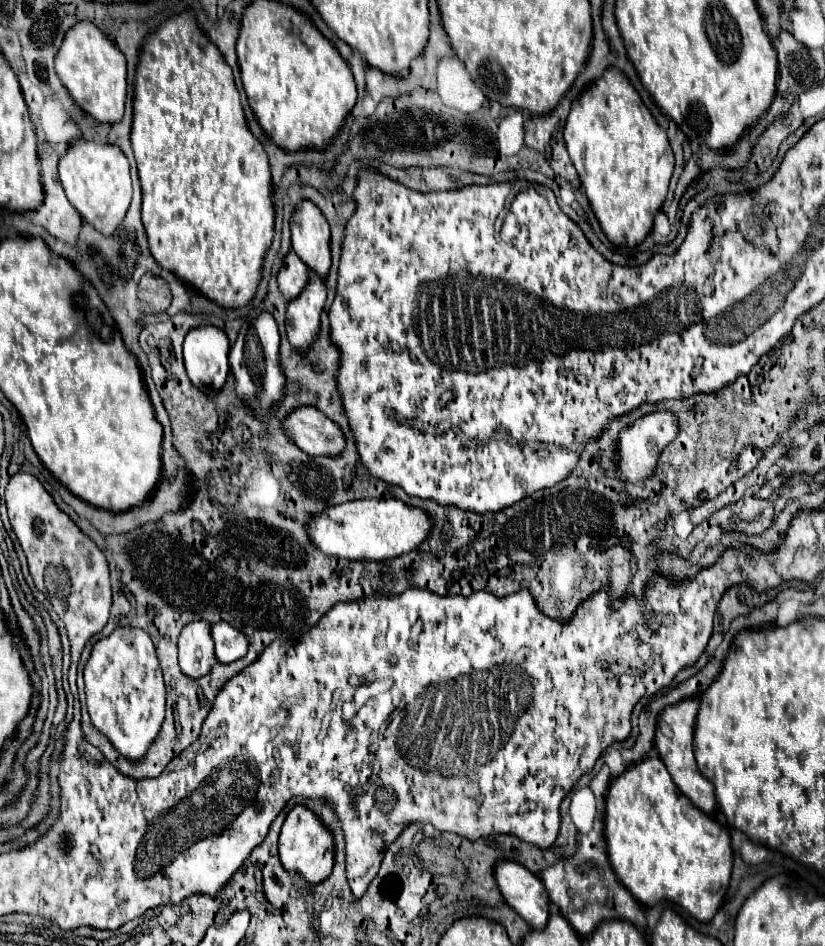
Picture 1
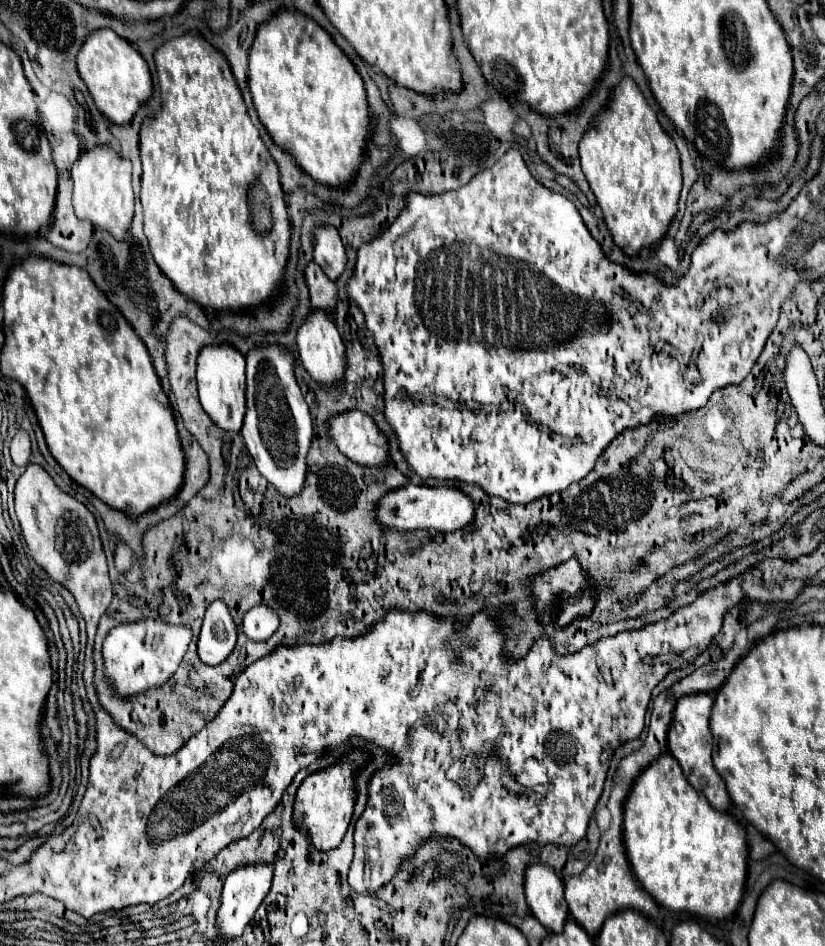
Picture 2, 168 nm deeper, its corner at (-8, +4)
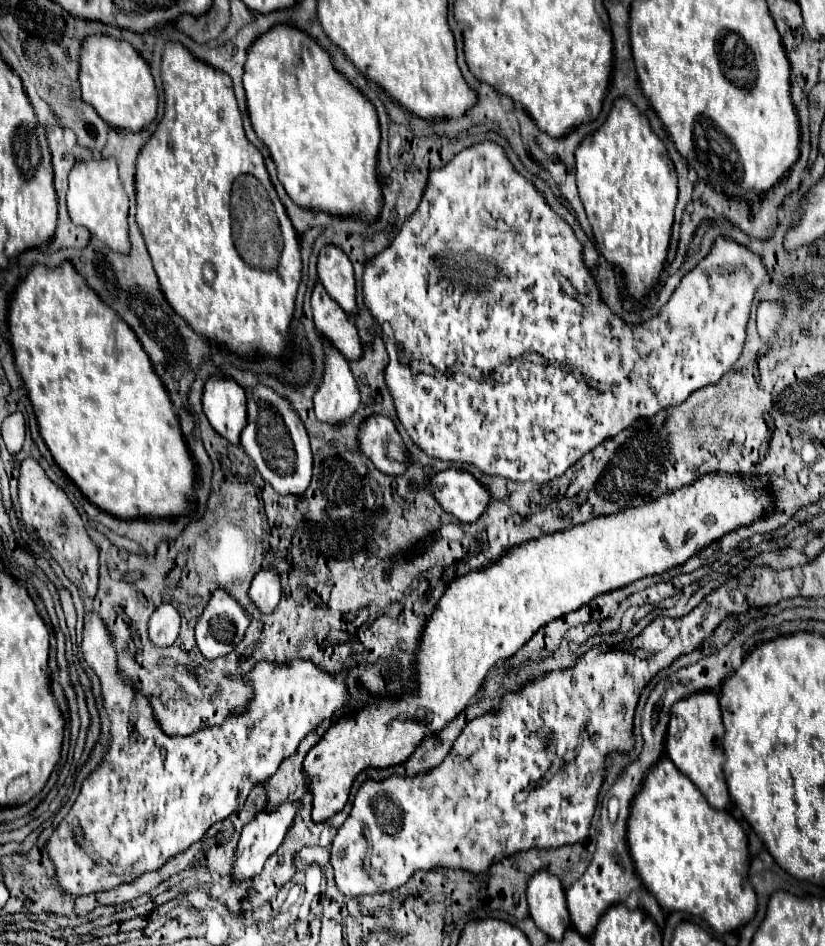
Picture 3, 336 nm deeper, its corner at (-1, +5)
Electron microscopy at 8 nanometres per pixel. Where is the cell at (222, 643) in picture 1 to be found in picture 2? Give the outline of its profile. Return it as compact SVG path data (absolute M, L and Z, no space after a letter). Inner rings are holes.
M265 604L253 606L243 616L243 630L251 640L267 640L277 628L279 628L279 616L277 612L273 612L273 608Z

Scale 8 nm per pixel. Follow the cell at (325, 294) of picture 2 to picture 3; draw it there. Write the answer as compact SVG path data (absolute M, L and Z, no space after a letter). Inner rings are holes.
M316 283L312 289L312 311L316 329L322 335L330 337L348 361L354 361L362 355L362 349L358 345L358 331L354 331L348 315L338 307L338 303L330 299L322 283Z

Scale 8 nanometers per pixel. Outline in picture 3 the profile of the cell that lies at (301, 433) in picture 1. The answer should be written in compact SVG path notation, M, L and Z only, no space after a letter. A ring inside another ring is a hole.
M370 415L358 429L360 453L386 475L402 475L408 467L406 447L394 423L382 415Z

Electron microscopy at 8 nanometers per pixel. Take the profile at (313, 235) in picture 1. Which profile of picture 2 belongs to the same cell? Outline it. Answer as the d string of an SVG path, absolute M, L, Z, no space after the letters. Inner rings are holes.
M321 226L315 230L315 250L313 260L321 266L329 280L337 280L347 264L347 254L341 244L339 232L333 226Z

